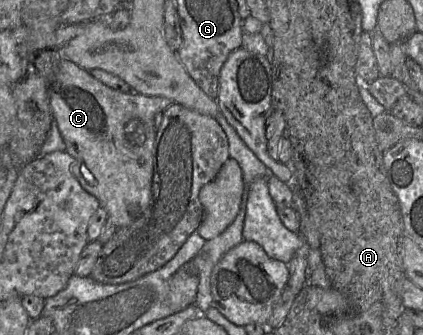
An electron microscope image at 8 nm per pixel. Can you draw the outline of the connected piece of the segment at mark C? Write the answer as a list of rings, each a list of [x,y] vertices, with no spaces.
[[[64,57],[51,81],[49,101],[66,151],[72,157],[73,175],[99,201],[117,228],[130,225],[151,198],[155,116],[173,102],[161,96],[116,91]]]

